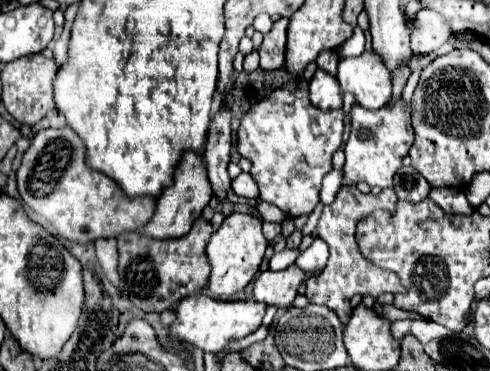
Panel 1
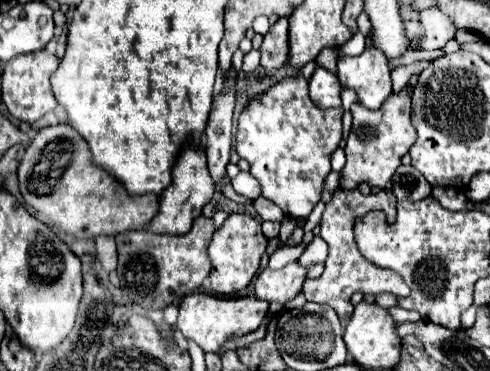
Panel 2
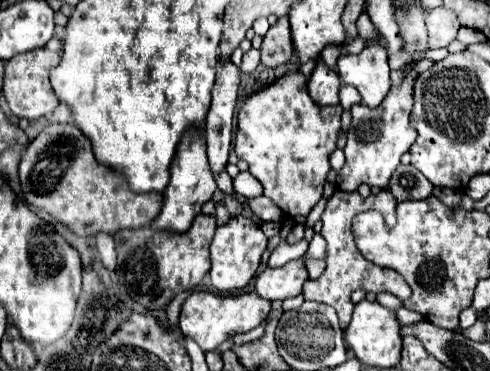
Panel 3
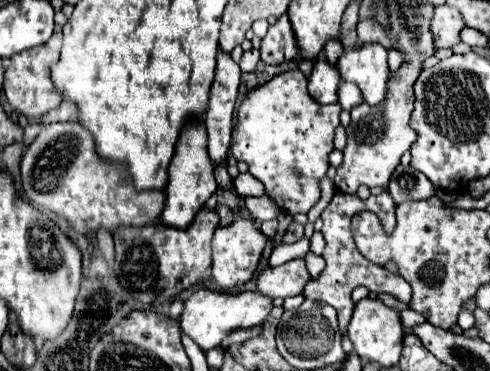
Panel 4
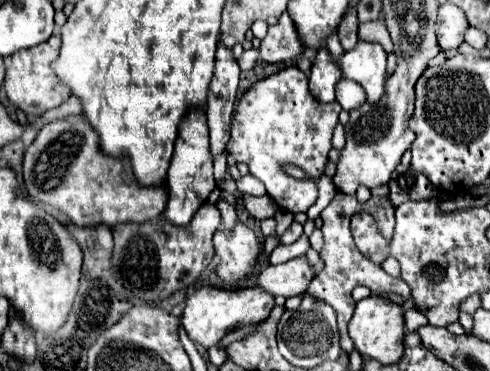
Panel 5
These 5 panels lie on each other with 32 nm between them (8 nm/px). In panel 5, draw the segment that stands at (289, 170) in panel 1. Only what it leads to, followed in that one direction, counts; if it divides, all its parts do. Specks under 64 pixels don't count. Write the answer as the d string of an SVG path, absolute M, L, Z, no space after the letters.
M288 66L264 80L252 84L246 94L242 94L236 110L232 114L228 154L236 162L250 168L250 174L264 182L270 198L284 210L306 212L318 198L316 184L312 180L294 180L282 172L282 162L292 162L300 166L308 176L320 178L324 174L324 164L332 148L332 132L338 124L340 104L322 104L308 90L308 76L296 68Z

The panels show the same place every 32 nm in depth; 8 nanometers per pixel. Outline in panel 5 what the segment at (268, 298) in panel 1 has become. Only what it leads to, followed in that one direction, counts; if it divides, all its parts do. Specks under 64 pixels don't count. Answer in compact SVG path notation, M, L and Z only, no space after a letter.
M306 256L292 258L284 264L268 266L258 276L258 286L262 286L266 292L274 296L298 296L308 290L308 284L314 280L316 272L312 270L312 264Z

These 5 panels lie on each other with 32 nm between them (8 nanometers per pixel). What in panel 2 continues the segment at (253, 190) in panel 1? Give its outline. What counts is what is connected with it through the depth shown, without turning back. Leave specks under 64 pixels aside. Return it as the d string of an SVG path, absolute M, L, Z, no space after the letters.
M240 172L240 174L232 180L232 186L234 186L234 190L236 190L240 196L244 196L244 198L248 198L248 200L254 200L254 198L258 198L258 196L262 194L262 188L260 188L258 180L256 180L250 172Z

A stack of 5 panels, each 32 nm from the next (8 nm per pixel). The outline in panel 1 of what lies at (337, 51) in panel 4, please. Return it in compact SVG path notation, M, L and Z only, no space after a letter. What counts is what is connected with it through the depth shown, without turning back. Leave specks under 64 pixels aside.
M324 50L320 52L320 56L316 58L316 64L318 68L330 72L330 74L336 74L336 66L338 66L338 60L340 60L340 54L336 50Z

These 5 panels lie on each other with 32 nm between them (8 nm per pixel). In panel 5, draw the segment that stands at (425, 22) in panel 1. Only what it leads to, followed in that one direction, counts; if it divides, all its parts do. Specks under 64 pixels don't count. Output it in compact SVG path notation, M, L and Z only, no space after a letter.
M446 2L438 10L438 22L436 22L436 34L438 34L438 44L442 50L458 48L464 44L464 34L470 28L464 12L456 8L452 2Z

